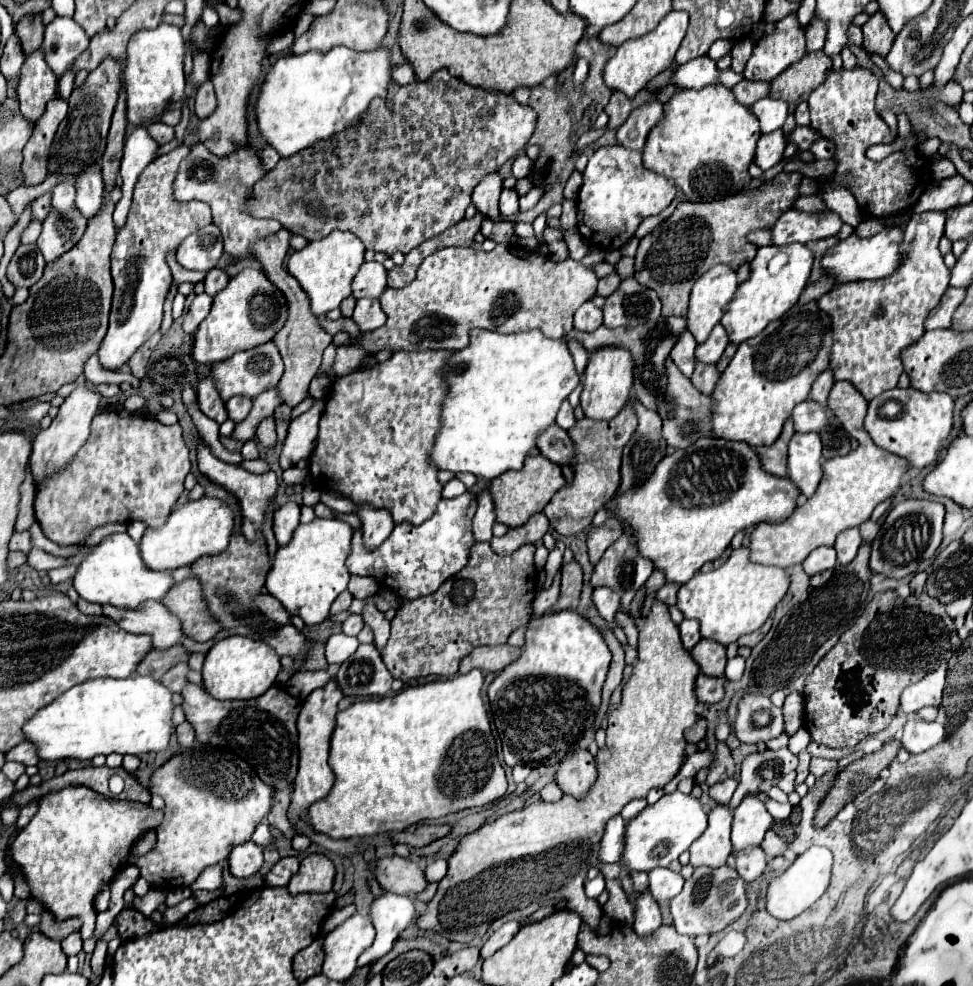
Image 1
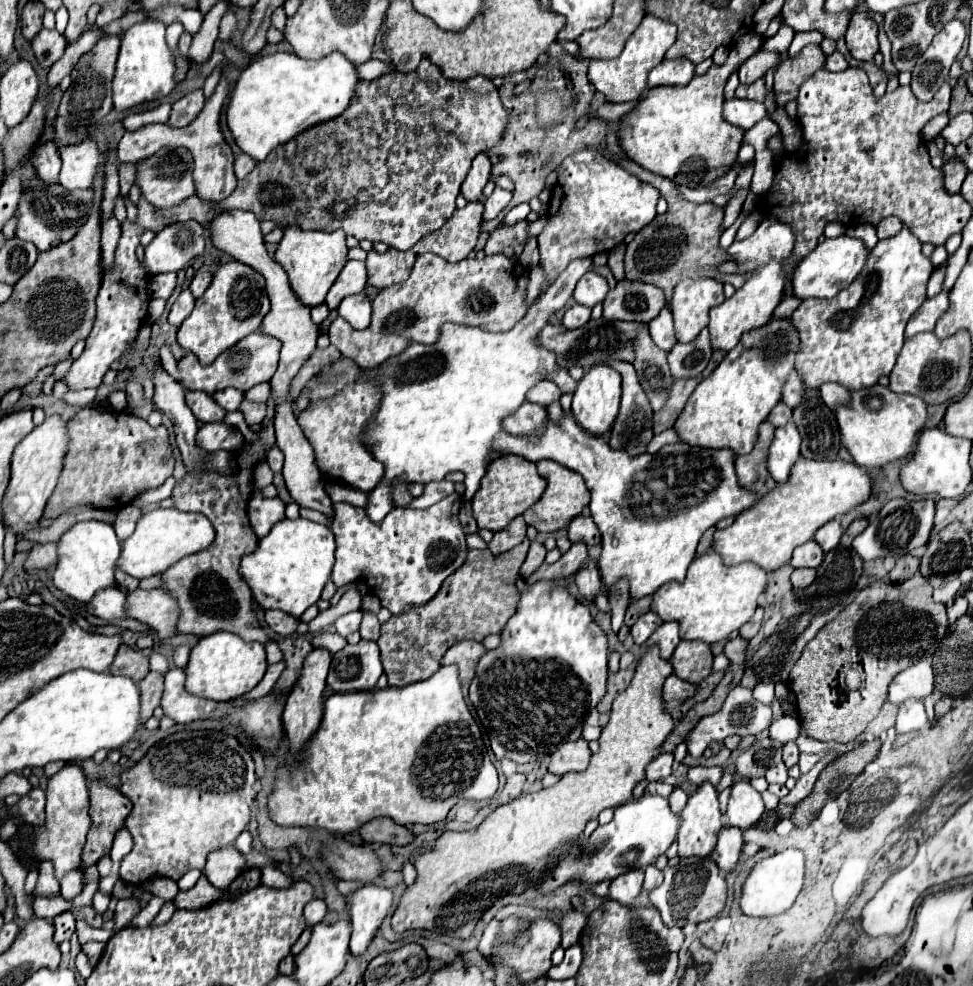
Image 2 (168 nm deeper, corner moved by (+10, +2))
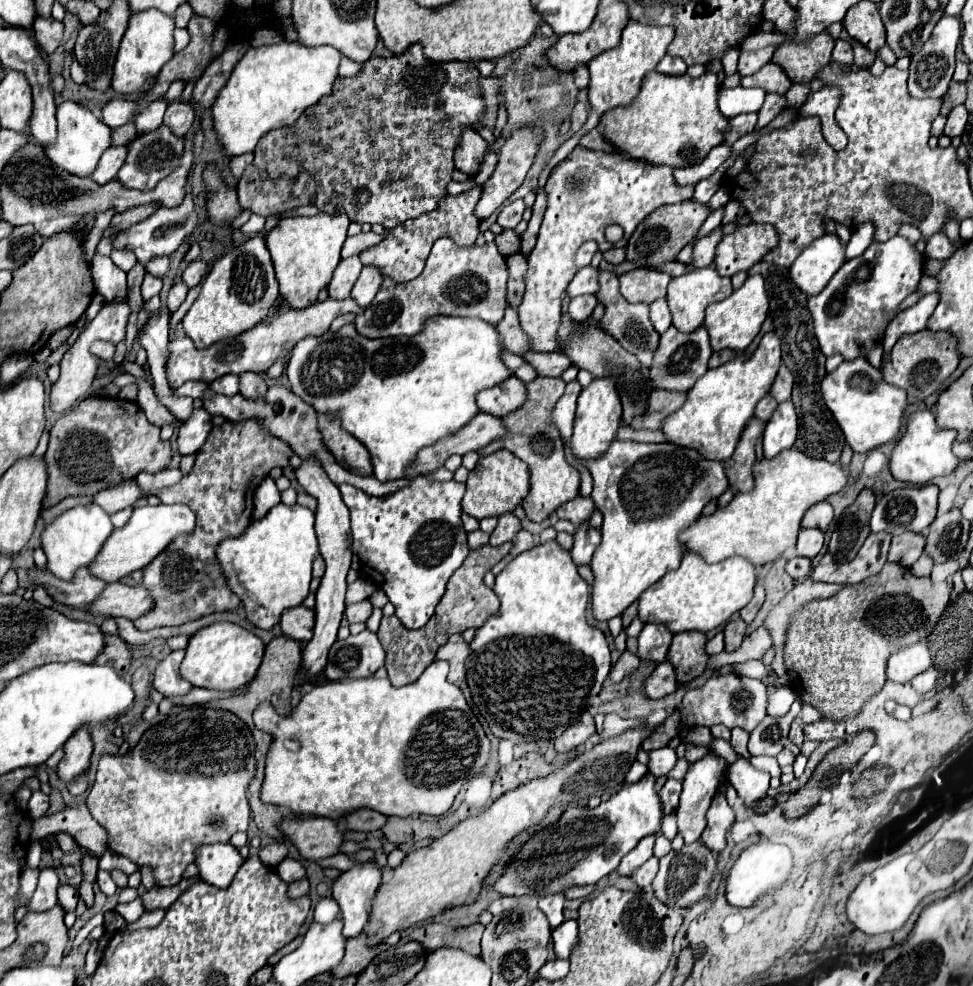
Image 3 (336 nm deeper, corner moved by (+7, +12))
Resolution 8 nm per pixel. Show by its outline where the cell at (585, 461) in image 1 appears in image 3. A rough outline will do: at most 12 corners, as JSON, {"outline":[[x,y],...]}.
{"outline":[[561,378],[527,382],[507,434],[479,452],[509,450],[529,468],[521,506],[531,522],[579,494],[579,472],[551,410]]}

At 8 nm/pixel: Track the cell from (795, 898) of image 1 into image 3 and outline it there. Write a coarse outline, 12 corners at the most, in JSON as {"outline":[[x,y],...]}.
{"outline":[[747,846],[729,870],[727,902],[737,908],[779,888],[791,850]]}

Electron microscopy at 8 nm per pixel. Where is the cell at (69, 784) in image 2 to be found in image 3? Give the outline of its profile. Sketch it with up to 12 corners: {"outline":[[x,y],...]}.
{"outline":[[89,728],[67,740],[59,778],[67,784],[89,768],[93,752]]}

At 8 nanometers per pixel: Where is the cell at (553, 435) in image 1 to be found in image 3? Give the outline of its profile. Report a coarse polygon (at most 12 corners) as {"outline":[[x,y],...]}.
{"outline":[[509,376],[479,390],[481,412],[501,418],[523,404],[525,384]]}

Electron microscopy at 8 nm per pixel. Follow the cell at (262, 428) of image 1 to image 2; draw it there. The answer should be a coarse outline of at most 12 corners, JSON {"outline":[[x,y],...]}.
{"outline":[[244,400],[240,412],[248,426],[258,426],[266,416],[266,404]]}

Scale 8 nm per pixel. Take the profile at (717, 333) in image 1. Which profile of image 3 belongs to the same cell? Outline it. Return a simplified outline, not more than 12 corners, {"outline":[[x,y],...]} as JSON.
{"outline":[[705,326],[661,334],[649,380],[689,392],[711,356]]}

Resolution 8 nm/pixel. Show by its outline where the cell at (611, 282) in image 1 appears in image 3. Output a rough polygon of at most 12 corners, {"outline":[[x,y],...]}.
{"outline":[[581,268],[571,284],[567,296],[595,294],[597,268]]}

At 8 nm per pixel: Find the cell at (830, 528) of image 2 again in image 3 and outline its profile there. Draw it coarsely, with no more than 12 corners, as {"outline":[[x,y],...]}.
{"outline":[[829,502],[813,504],[801,520],[803,528],[827,530],[833,520]]}

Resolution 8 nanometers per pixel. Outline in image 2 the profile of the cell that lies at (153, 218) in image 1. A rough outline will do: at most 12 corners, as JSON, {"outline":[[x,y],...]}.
{"outline":[[146,198],[124,220],[96,322],[64,382],[98,388],[146,322],[146,230],[172,222]]}

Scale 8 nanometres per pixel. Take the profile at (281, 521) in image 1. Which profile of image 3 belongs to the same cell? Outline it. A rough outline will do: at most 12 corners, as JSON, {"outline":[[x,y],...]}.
{"outline":[[273,478],[253,496],[253,518],[263,518],[281,500]]}

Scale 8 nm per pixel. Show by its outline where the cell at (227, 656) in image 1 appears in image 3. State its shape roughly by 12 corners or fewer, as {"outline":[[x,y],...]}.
{"outline":[[227,620],[189,638],[179,672],[193,686],[239,690],[263,640]]}

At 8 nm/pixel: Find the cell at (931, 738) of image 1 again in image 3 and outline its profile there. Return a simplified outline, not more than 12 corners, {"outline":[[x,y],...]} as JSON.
{"outline":[[931,666],[911,680],[911,686],[923,696],[935,688],[937,670]]}

